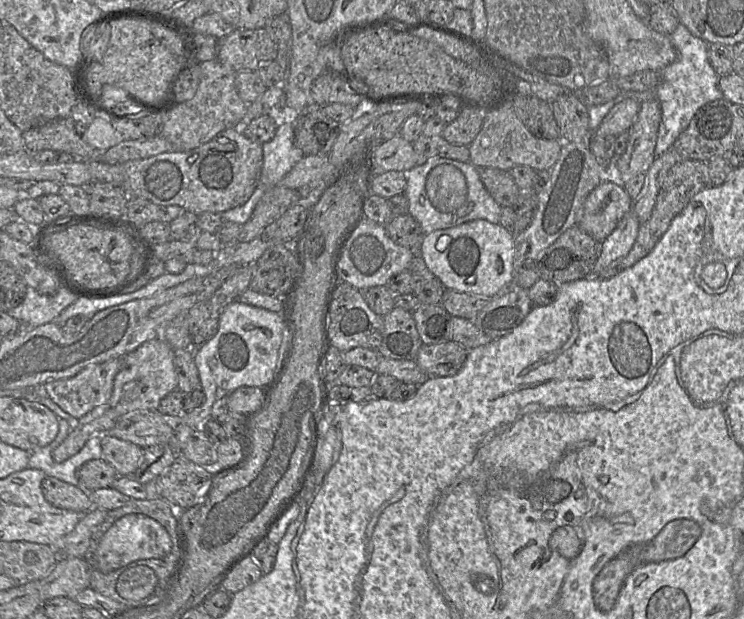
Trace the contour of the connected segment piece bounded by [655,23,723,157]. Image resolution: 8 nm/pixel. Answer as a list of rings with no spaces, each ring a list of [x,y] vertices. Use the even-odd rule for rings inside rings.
[[[681,23],[669,37],[677,57],[673,63],[660,71],[661,82],[655,88],[655,99],[661,107],[661,122],[655,147],[656,157],[663,155],[673,145],[701,107],[723,98],[718,84],[719,76],[708,58],[708,43],[694,36]]]

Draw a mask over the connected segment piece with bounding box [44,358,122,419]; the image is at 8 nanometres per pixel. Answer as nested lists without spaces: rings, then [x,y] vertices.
[[[122,358],[90,365],[73,377],[44,384],[48,396],[66,413],[81,419],[112,395]]]

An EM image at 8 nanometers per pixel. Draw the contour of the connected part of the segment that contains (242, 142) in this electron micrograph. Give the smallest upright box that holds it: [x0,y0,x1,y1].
[122,128,262,215]

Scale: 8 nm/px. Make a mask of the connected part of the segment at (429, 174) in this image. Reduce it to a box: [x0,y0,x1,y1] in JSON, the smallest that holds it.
[403,155,501,234]

